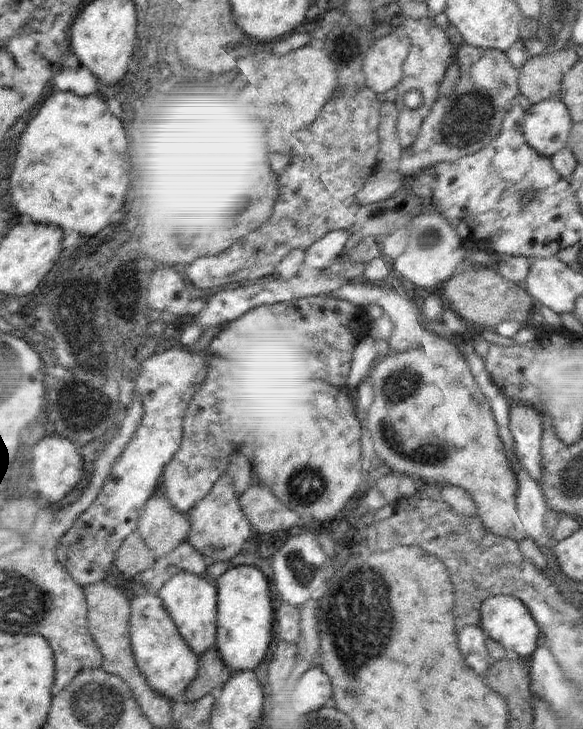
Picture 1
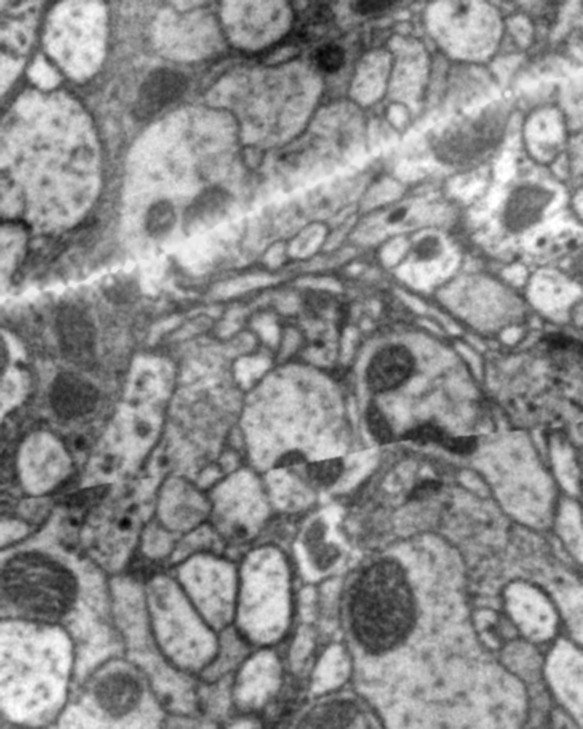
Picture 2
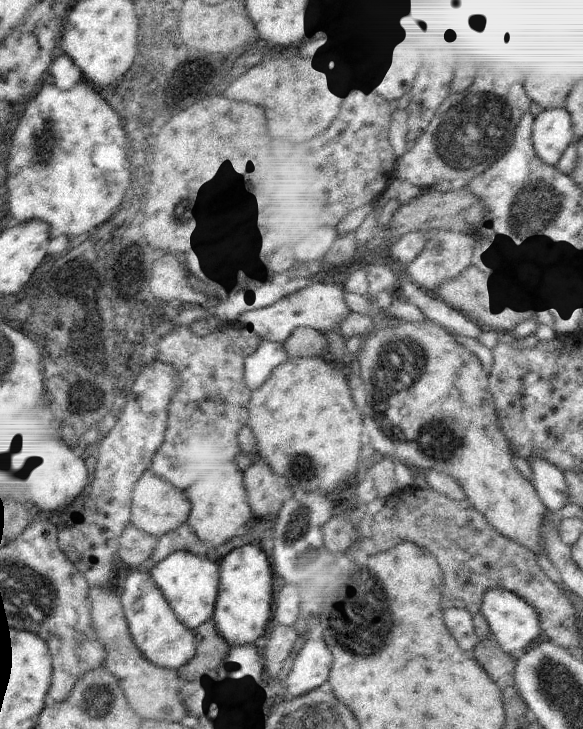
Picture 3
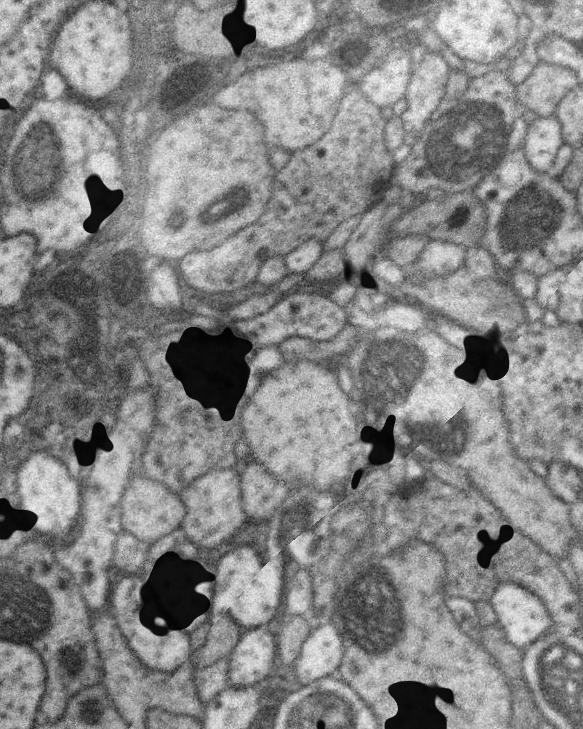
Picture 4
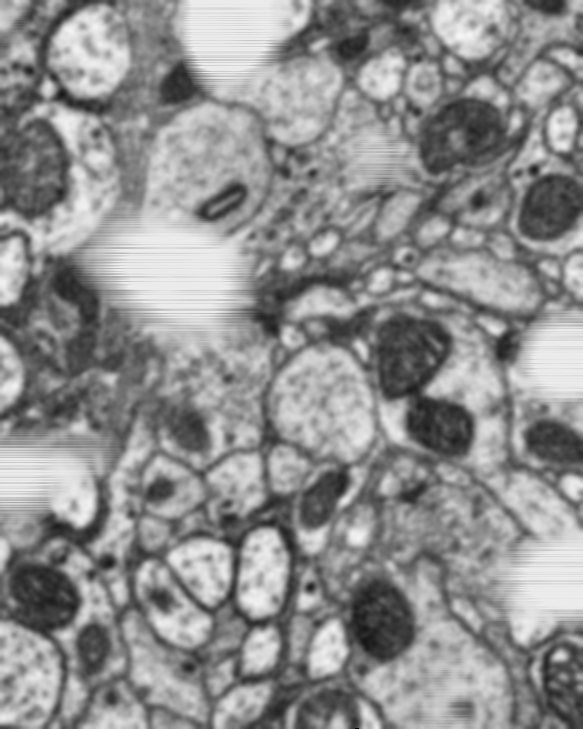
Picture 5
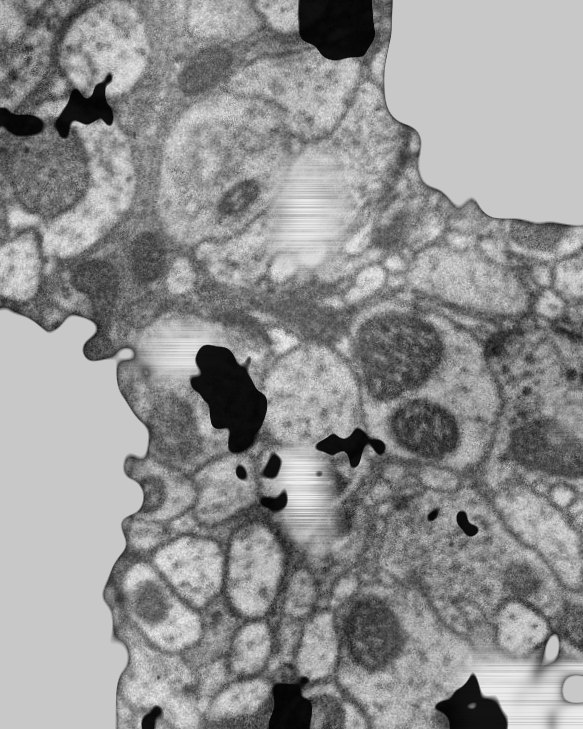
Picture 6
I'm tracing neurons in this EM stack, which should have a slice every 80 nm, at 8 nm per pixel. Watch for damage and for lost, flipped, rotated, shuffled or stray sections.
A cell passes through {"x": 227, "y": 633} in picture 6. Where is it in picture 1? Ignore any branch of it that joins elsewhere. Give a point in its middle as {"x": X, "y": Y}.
{"x": 213, "y": 673}

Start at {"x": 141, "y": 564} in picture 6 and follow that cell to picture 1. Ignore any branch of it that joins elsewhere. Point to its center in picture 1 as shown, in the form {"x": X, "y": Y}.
{"x": 169, "y": 665}

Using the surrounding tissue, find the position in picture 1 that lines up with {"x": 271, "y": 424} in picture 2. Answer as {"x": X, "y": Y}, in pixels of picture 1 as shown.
{"x": 286, "y": 435}

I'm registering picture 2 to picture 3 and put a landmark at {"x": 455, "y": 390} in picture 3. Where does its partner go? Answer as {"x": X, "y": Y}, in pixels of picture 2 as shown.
{"x": 447, "y": 389}

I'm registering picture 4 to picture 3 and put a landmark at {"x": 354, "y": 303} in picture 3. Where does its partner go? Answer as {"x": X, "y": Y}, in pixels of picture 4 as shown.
{"x": 346, "y": 312}

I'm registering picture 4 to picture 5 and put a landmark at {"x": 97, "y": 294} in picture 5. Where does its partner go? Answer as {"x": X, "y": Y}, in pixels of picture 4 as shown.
{"x": 102, "y": 296}

